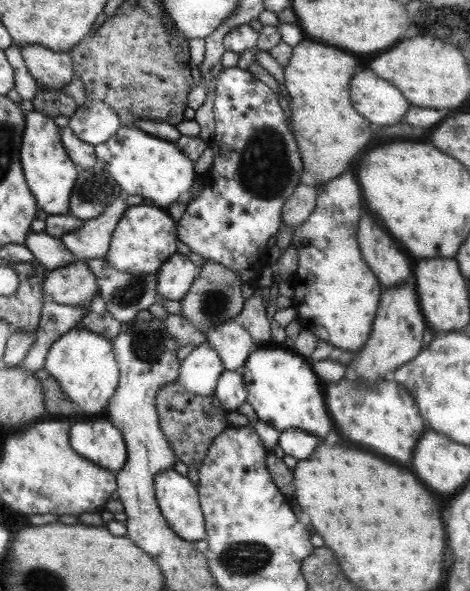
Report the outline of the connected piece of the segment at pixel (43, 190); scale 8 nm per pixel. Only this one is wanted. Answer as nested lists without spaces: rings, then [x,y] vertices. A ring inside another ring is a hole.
[[[32,109],[24,111],[24,130],[20,142],[20,164],[28,190],[36,205],[47,215],[65,216],[69,212],[68,198],[76,180],[77,168],[65,154],[59,136],[60,128],[52,118]]]

